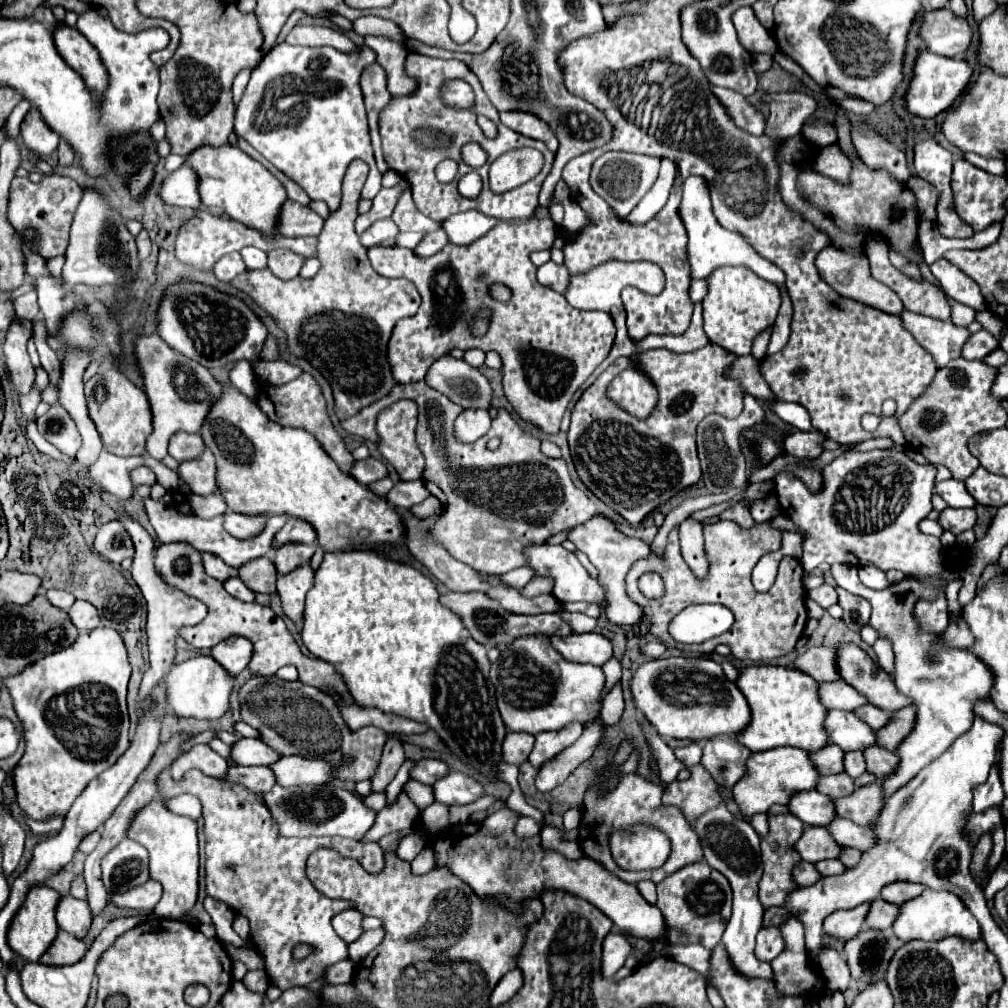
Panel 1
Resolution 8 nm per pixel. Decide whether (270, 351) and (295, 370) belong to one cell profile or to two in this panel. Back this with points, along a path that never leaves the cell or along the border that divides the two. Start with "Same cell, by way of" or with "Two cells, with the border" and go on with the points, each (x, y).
Two cells, with the border (257, 361), (276, 361), (280, 359)

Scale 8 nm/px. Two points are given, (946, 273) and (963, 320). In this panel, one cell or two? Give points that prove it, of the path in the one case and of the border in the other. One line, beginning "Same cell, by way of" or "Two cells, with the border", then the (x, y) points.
Two cells, with the border (953, 301), (959, 302), (961, 305), (973, 308), (977, 311)

